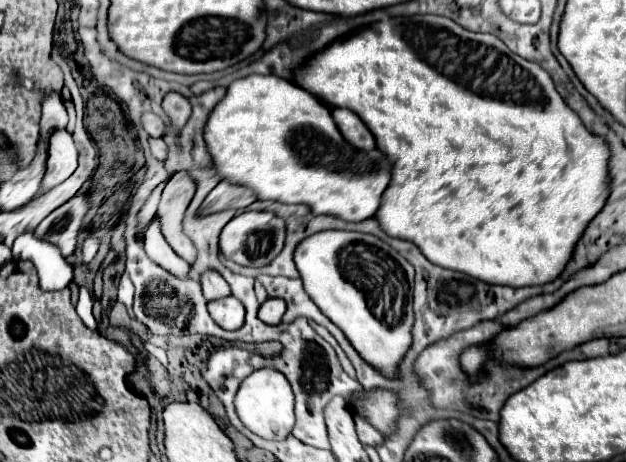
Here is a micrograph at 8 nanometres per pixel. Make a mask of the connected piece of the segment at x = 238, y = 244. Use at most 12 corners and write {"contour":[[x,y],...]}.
{"contour":[[269,211],[235,215],[221,253],[245,267],[271,263],[285,241]]}

